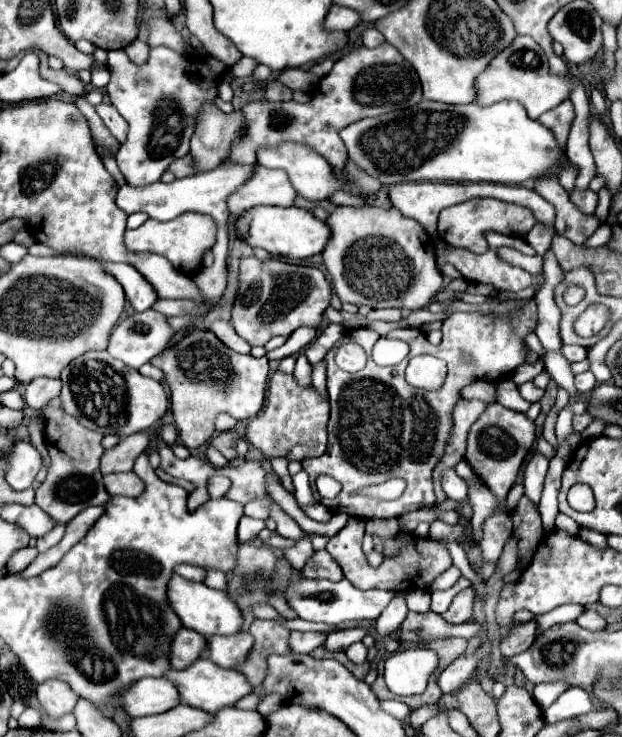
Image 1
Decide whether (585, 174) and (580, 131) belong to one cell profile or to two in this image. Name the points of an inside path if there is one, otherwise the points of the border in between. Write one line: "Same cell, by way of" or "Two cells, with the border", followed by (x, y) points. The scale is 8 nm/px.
Same cell, by way of (587, 172)

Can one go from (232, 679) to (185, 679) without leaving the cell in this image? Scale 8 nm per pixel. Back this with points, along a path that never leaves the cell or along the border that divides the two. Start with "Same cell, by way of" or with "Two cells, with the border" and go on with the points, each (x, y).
Same cell, by way of (231, 681)

